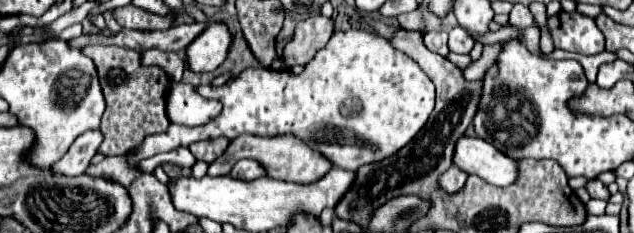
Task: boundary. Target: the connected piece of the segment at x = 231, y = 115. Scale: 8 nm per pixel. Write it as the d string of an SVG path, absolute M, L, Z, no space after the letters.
M367 30L335 32L331 36L331 42L327 42L327 46L315 54L315 58L305 66L305 70L299 76L295 76L291 70L245 68L239 76L235 76L231 82L219 88L197 86L197 90L205 98L215 98L223 104L219 116L213 118L207 126L197 128L171 124L169 130L165 134L157 134L155 140L143 140L135 148L131 162L141 162L159 152L169 152L179 146L189 146L193 142L217 136L227 136L229 140L233 140L241 134L253 134L263 138L293 134L307 146L323 154L333 166L355 172L359 170L359 166L385 160L393 156L397 150L401 150L405 144L409 144L417 136L417 132L425 126L435 106L435 88L433 82L427 78L427 74L407 54L395 50L389 40Z

